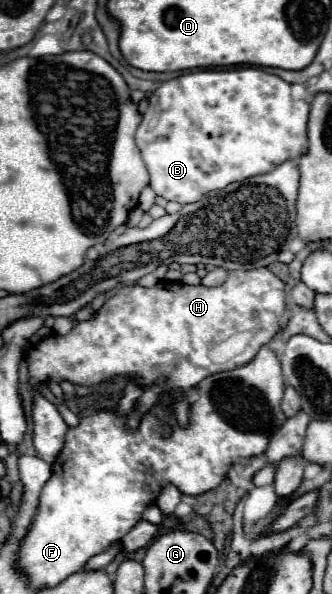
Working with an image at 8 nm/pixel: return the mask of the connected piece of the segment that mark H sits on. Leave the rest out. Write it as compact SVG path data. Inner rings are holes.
M252 269L252 271L230 271L228 279L218 287L204 285L184 285L172 281L160 281L154 287L122 287L116 291L102 309L88 321L80 321L66 335L50 335L36 343L28 353L26 361L30 367L30 379L34 387L48 381L72 381L80 385L94 385L114 375L134 375L138 381L148 387L158 377L166 377L166 389L172 393L174 401L180 397L178 391L188 391L206 379L212 371L210 353L224 341L232 337L242 337L246 343L262 331L262 345L272 341L272 337L280 331L286 311L286 285L268 269Z

